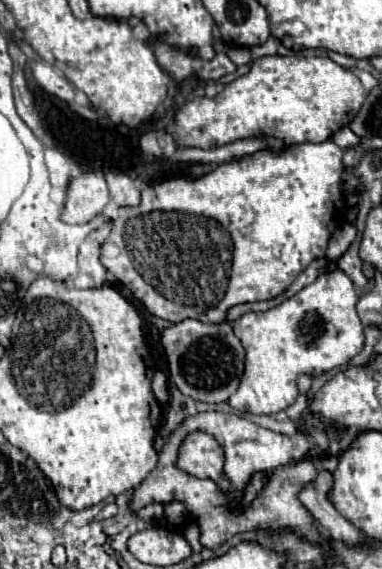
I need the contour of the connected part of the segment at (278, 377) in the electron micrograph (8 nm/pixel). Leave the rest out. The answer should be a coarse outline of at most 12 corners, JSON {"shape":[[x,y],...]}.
{"shape":[[331,270],[233,322],[229,406],[275,414],[355,358],[361,290]]}

